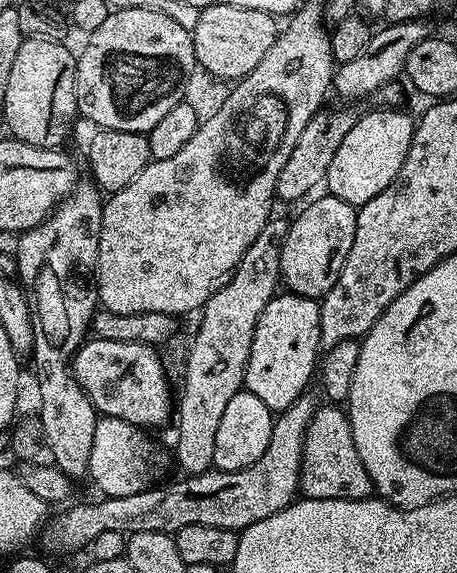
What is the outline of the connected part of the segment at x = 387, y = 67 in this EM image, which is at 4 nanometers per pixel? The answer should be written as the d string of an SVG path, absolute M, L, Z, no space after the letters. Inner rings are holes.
M424 19L404 20L398 24L386 23L386 28L381 28L378 32L376 29L370 35L367 46L363 54L359 54L359 58L351 58L351 62L340 65L334 71L332 91L338 92L345 100L361 100L372 92L373 95L380 93L383 85L394 83L404 73L411 50L415 50L419 42L430 39L431 32L425 23Z

